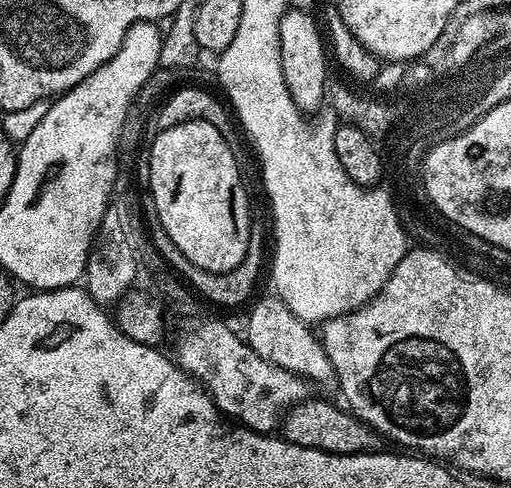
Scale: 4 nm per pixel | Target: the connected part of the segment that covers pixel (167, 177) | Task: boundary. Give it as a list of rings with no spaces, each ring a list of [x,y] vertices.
[[[187,121],[171,129],[163,129],[154,134],[153,143],[148,144],[150,151],[150,183],[148,192],[153,195],[155,209],[167,237],[199,269],[208,271],[230,271],[243,261],[247,253],[249,239],[249,198],[240,183],[237,168],[238,159],[233,156],[228,143],[207,121]]]

